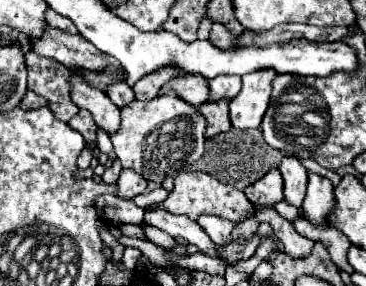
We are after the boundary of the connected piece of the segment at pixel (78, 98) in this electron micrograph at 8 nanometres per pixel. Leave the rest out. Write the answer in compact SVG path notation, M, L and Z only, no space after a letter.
M70 76L70 98L78 108L92 114L94 122L108 134L120 124L120 108L98 88L90 86L82 76Z

